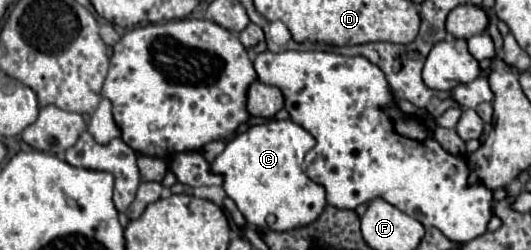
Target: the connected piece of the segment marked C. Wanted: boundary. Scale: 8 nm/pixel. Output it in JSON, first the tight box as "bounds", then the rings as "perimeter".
{"bounds":[210,120,326,230],"perimeter":[[[270,120],[270,122],[262,122],[262,124],[254,124],[250,126],[246,132],[238,134],[234,140],[230,140],[224,148],[224,152],[220,156],[216,156],[216,160],[210,164],[210,172],[212,174],[220,174],[224,176],[224,192],[228,198],[232,198],[238,206],[238,210],[244,214],[246,222],[250,226],[256,228],[266,228],[266,216],[274,214],[276,222],[270,226],[272,230],[292,230],[298,226],[306,226],[310,222],[314,222],[318,218],[318,214],[322,214],[322,210],[326,208],[326,194],[324,188],[314,184],[302,170],[302,162],[304,162],[304,154],[314,148],[314,136],[304,130],[302,126],[294,124],[292,120]]]}

